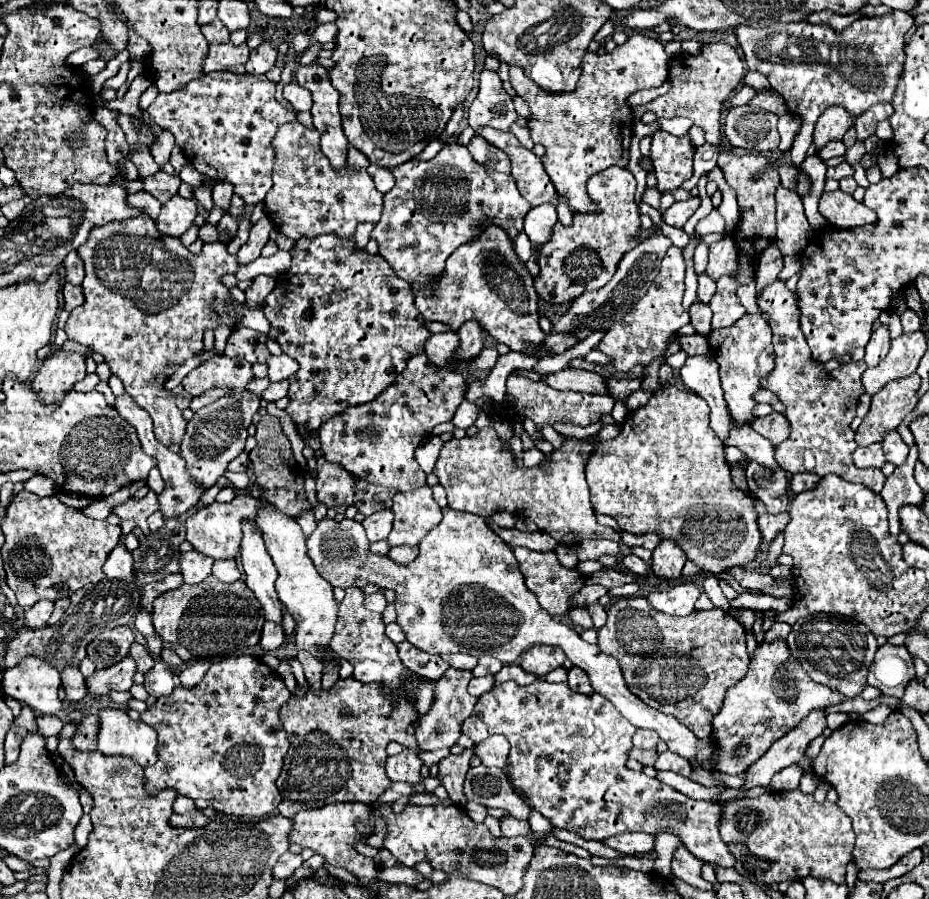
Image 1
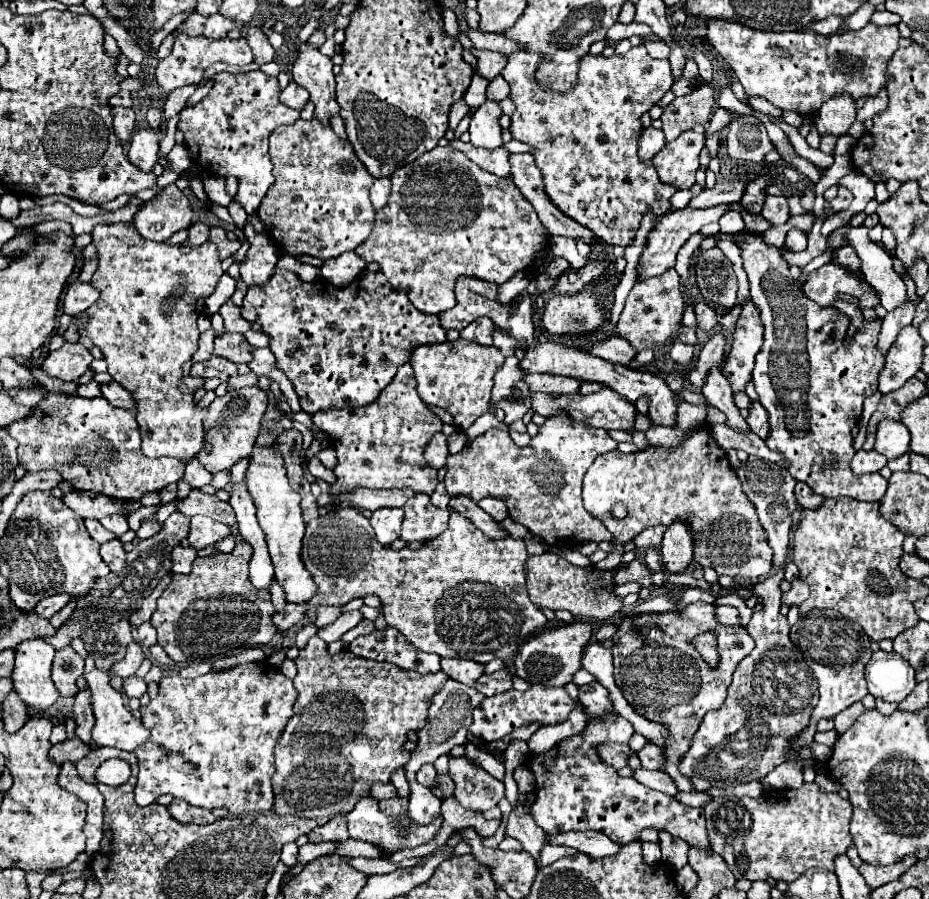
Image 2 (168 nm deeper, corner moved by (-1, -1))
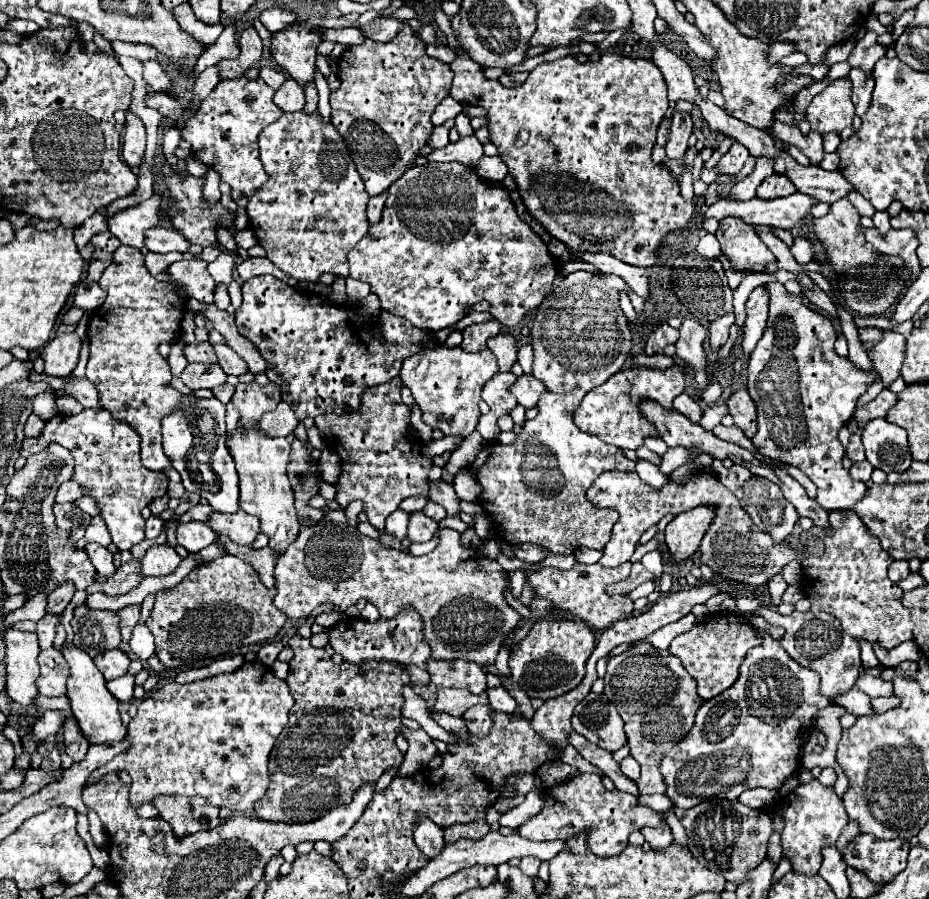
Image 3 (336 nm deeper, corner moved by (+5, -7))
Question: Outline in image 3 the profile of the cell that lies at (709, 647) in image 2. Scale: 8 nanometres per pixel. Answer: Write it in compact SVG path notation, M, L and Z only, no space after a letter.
M720 610L702 618L692 630L676 636L668 652L678 656L688 674L696 680L698 696L702 696L702 700L710 700L736 682L740 674L740 664L744 662L748 650L760 644L762 640L756 636L754 626L744 614Z

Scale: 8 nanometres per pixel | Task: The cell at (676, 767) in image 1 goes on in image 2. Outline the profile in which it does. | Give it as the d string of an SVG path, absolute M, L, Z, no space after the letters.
M650 742L638 752L638 758L642 760L642 766L648 768L648 770L660 770L666 764L664 748L660 748L656 744L650 744Z

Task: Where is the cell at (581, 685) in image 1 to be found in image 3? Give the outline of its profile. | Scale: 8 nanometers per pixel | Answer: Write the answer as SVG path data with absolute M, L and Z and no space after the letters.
M588 694L576 704L572 728L592 744L598 744L610 752L616 752L628 744L624 722L616 706L602 694Z

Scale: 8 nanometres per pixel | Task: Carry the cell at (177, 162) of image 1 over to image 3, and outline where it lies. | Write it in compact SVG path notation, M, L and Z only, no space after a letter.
M210 66L206 68L194 84L194 102L202 102L204 98L208 98L208 94L212 92L212 88L220 82L220 74L218 74L218 66Z

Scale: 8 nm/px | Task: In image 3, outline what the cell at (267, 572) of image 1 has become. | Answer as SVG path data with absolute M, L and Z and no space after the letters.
M216 398L196 400L174 408L160 420L162 446L170 458L170 466L180 472L182 486L188 492L196 492L208 500L214 510L238 512L238 474L234 460L226 448L226 408Z

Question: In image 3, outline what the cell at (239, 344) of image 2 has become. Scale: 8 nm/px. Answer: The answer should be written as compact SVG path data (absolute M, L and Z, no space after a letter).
M192 342L184 346L184 356L188 362L216 362L214 350L210 348L210 342Z

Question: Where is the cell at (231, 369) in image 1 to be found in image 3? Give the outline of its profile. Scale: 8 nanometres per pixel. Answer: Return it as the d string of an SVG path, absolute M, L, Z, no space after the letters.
M188 364L180 378L190 390L216 388L226 382L226 374L218 364Z

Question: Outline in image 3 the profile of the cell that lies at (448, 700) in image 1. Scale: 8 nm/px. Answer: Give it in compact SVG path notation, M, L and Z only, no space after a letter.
M418 820L416 828L414 828L414 842L416 846L428 856L428 858L436 858L442 848L444 848L444 834L442 828L430 824L430 820Z

